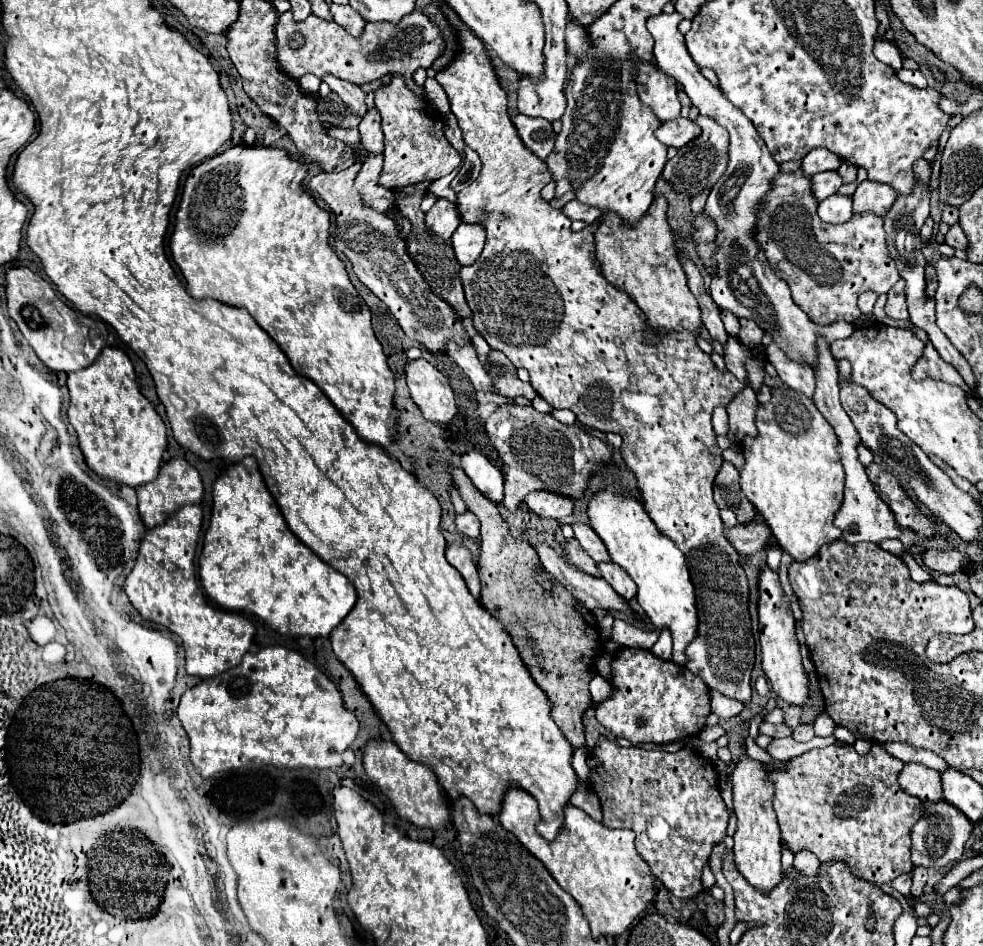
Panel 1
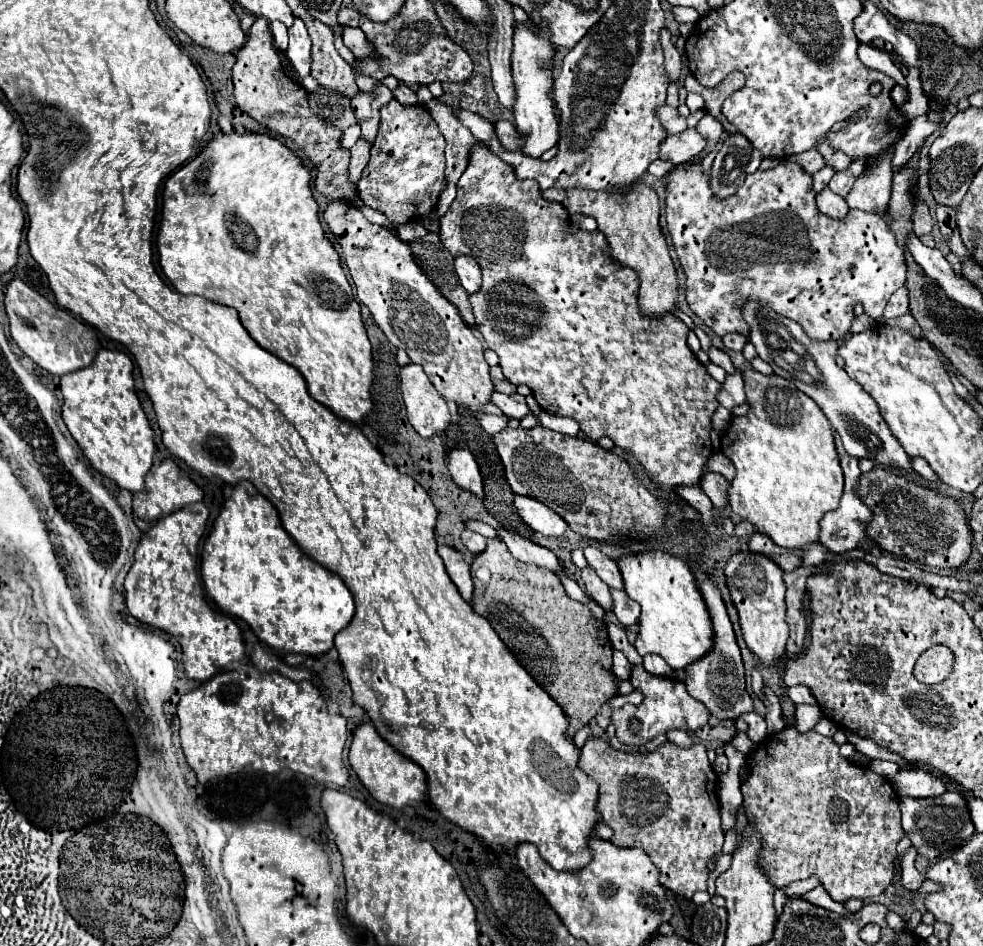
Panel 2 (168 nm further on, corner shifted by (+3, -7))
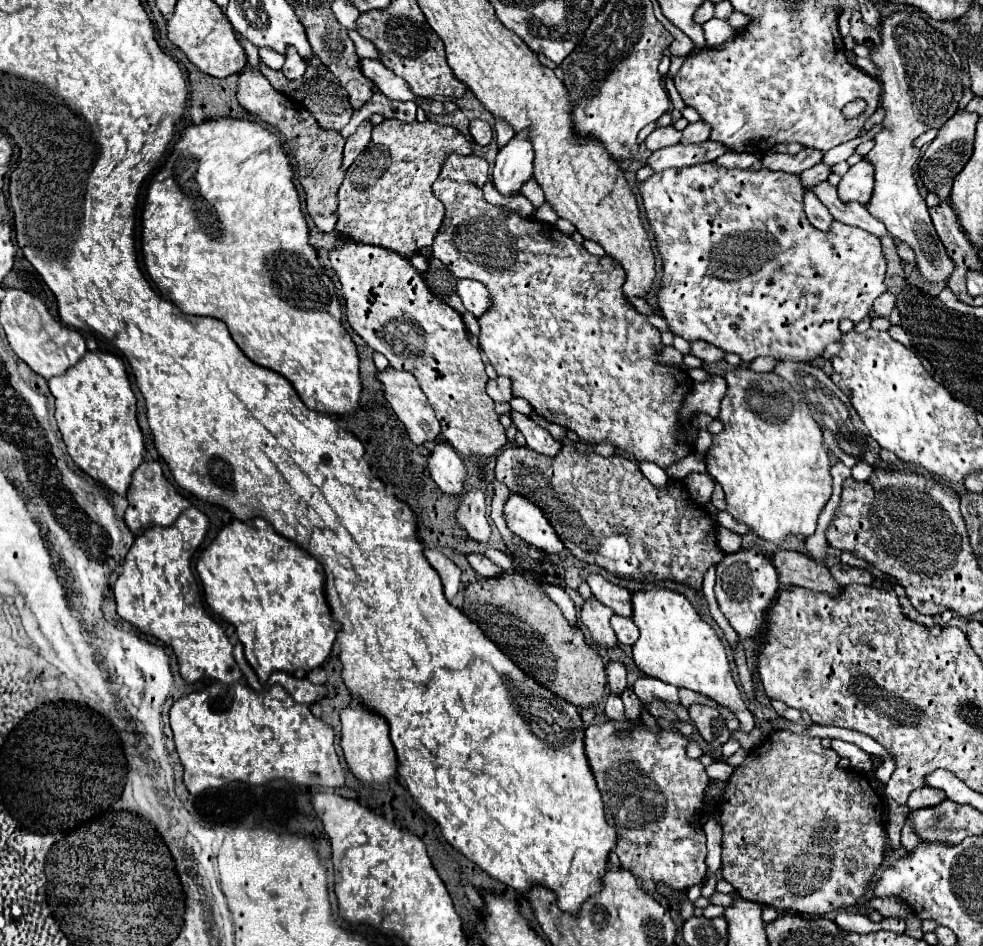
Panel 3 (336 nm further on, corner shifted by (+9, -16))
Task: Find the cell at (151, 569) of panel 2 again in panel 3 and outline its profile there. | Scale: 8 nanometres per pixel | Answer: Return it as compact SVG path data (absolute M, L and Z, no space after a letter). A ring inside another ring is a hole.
M194 506L184 510L172 526L152 526L144 530L126 554L122 572L114 586L114 596L120 618L172 646L178 656L180 674L186 682L212 678L232 684L242 676L232 658L232 644L220 624L208 614L202 590L192 572L192 556L204 542L206 532L208 518Z

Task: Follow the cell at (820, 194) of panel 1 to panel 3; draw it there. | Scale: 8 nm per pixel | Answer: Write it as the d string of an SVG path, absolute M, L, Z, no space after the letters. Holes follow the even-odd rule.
M818 162L816 166L812 166L812 168L808 168L808 170L804 170L804 172L800 174L804 188L810 188L812 184L824 182L828 176L830 176L830 166L824 164L824 162Z

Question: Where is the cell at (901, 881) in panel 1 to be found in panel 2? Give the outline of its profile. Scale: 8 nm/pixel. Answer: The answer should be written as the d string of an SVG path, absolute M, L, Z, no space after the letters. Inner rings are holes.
M908 849L906 857L902 857L902 873L900 873L900 883L906 891L916 891L924 881L924 877L914 867L914 861L916 861L916 853L914 849Z

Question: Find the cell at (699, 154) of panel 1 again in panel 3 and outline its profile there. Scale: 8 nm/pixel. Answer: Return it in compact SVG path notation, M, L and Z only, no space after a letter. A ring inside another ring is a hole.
M698 120L694 124L688 124L684 130L682 130L682 142L684 144L696 144L696 142L704 142L710 138L710 128L706 122Z

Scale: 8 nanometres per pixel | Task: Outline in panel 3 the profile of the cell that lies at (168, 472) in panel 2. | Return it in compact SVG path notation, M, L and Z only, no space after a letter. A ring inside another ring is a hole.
M156 460L142 462L134 470L126 498L130 504L128 504L124 520L126 520L126 526L130 528L130 532L134 536L140 536L150 526L172 526L176 522L176 518L180 516L180 512L190 508L190 502L184 496L180 496L176 492L176 488L164 478L162 466Z

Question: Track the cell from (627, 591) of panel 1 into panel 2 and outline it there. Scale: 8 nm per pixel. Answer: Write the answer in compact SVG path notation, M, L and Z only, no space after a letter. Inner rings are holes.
M610 589L612 593L612 601L614 601L614 615L618 617L618 621L622 625L634 625L638 621L638 615L640 615L640 607L634 599L630 599L624 591L618 591L618 589Z

